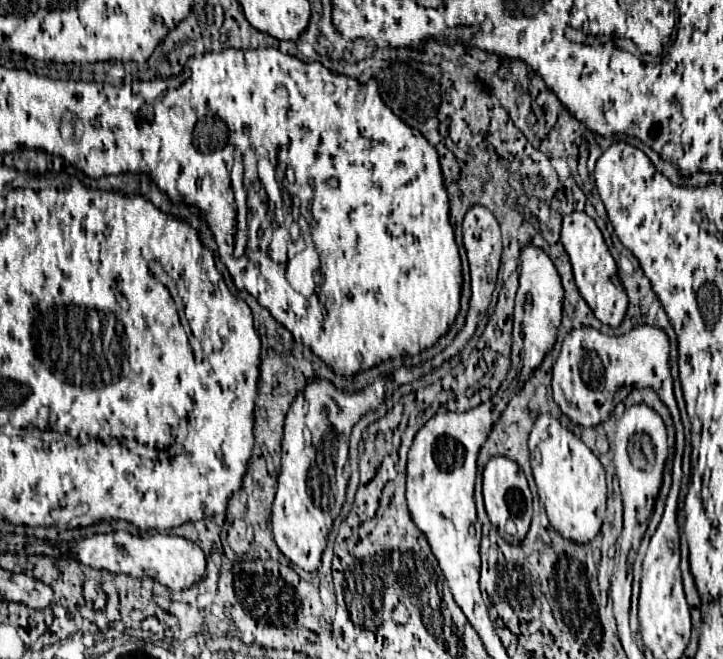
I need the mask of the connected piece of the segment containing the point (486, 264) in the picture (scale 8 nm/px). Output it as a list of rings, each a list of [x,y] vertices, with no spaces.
[[[473,205],[463,221],[463,243],[467,249],[467,257],[469,257],[469,267],[471,267],[471,287],[473,287],[473,297],[471,297],[471,305],[469,305],[469,313],[467,313],[467,321],[465,327],[461,329],[461,333],[455,337],[453,345],[449,345],[441,357],[451,359],[453,355],[457,355],[467,341],[473,337],[475,327],[481,319],[483,313],[487,313],[487,307],[491,303],[491,295],[495,291],[495,283],[497,283],[497,269],[499,269],[499,259],[501,259],[501,231],[499,231],[499,223],[493,217],[493,213],[483,207],[483,205]]]

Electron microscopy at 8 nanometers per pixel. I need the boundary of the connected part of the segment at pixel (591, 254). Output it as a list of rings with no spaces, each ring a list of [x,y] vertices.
[[[573,211],[573,213],[565,215],[565,219],[563,219],[561,241],[571,259],[575,283],[579,287],[581,297],[587,301],[587,305],[593,309],[595,317],[601,323],[619,327],[625,317],[625,311],[627,311],[627,293],[617,279],[615,259],[611,257],[597,223],[585,211]]]

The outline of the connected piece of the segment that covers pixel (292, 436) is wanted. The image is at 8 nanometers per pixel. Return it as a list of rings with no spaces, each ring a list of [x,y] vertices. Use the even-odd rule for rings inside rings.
[[[377,377],[375,383],[359,393],[351,393],[345,395],[343,391],[339,391],[333,383],[325,381],[325,379],[313,379],[307,383],[307,387],[303,391],[299,391],[299,395],[295,397],[287,419],[285,419],[285,435],[283,435],[283,461],[281,461],[281,475],[279,475],[279,485],[277,485],[277,495],[275,495],[275,503],[273,503],[273,517],[271,517],[271,525],[273,525],[273,537],[277,547],[281,549],[281,553],[291,559],[297,567],[305,569],[305,571],[317,571],[317,567],[321,565],[321,555],[323,549],[327,545],[327,537],[331,533],[331,525],[335,521],[335,517],[339,515],[343,503],[345,503],[345,493],[347,493],[347,477],[343,475],[345,463],[347,463],[347,453],[349,453],[349,445],[347,445],[347,435],[351,433],[353,425],[371,409],[377,409],[383,401],[383,397],[387,393],[393,393],[395,385],[391,381],[391,377]],[[303,429],[309,429],[313,435],[313,447],[307,449],[305,441],[303,441]]]

